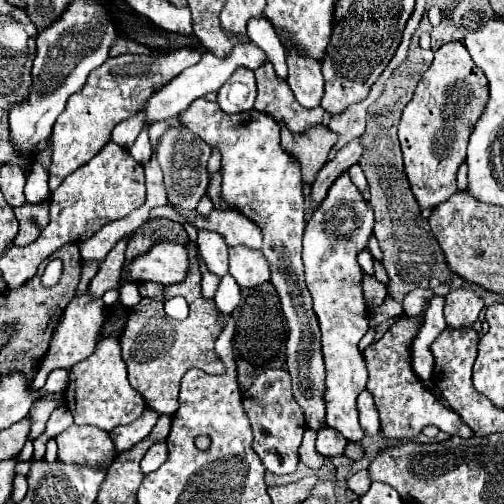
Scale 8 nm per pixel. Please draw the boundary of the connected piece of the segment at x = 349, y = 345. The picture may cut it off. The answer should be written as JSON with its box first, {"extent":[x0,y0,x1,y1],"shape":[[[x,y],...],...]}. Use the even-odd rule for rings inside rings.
{"extent":[303,172,373,442],"shape":[[[343,172],[333,186],[327,192],[327,198],[321,202],[321,206],[313,212],[311,220],[305,226],[303,234],[303,264],[305,264],[305,278],[307,278],[307,288],[313,296],[313,310],[319,318],[321,326],[321,346],[323,346],[323,356],[325,356],[325,368],[327,368],[327,392],[325,392],[325,402],[327,402],[327,426],[339,430],[349,442],[361,440],[365,434],[359,428],[357,420],[357,406],[355,400],[357,396],[365,390],[367,382],[367,368],[365,360],[359,354],[359,340],[365,336],[369,328],[369,314],[363,302],[363,292],[361,292],[361,266],[357,264],[357,252],[367,248],[367,238],[373,232],[373,210],[371,206],[363,200],[361,192],[357,186],[349,180],[349,174]]]}

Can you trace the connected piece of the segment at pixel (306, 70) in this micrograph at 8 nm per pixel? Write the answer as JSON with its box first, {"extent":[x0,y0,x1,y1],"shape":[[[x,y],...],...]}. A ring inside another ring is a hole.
{"extent":[287,50,323,108],"shape":[[[297,50],[287,52],[289,66],[289,86],[297,98],[297,102],[305,108],[315,108],[323,96],[323,76],[321,64],[315,58],[305,58],[305,54],[297,56]]]}

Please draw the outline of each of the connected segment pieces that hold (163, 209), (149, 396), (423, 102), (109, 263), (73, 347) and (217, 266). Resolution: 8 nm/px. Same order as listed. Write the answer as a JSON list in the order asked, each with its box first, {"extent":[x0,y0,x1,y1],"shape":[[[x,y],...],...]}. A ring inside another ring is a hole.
[{"extent":[149,205,191,224],"shape":[[[168,205],[153,208],[149,214],[149,220],[155,218],[168,218],[181,224],[184,224],[185,222],[191,224],[191,222],[189,222],[186,218],[183,218],[180,214],[177,214],[177,212]]]},{"extent":[121,240,225,416],"shape":[[[189,240],[185,248],[189,250],[189,270],[185,280],[163,286],[163,298],[143,298],[135,308],[131,308],[127,326],[121,336],[123,360],[127,364],[131,386],[143,394],[149,408],[167,416],[175,414],[177,410],[179,382],[189,368],[201,368],[207,374],[225,374],[225,366],[213,350],[215,338],[223,328],[221,312],[213,300],[207,300],[201,294],[197,246]],[[175,294],[183,294],[189,304],[189,316],[183,322],[169,318],[163,310],[165,300],[173,298]]]},{"extent":[399,42,487,208],"shape":[[[449,42],[435,52],[431,68],[423,74],[421,82],[417,84],[417,90],[411,98],[411,102],[405,106],[401,122],[399,122],[399,142],[403,152],[403,164],[405,164],[405,176],[409,180],[411,192],[421,208],[435,208],[441,202],[449,200],[451,194],[457,192],[455,174],[465,160],[465,148],[467,140],[471,136],[471,130],[481,116],[485,104],[487,104],[487,78],[475,65],[465,45],[461,42]]]},{"extent":[89,234,129,298],"shape":[[[129,234],[125,238],[121,238],[113,250],[107,254],[107,258],[101,262],[99,272],[95,274],[95,278],[89,284],[89,296],[91,298],[101,298],[105,294],[105,290],[109,288],[117,288],[121,282],[121,268],[125,262],[125,246],[127,246]]]},{"extent":[29,294,105,391],"shape":[[[87,294],[81,298],[73,298],[63,312],[63,318],[61,318],[61,322],[59,322],[59,326],[51,338],[51,346],[47,350],[47,356],[43,358],[39,372],[31,382],[29,389],[32,391],[42,389],[51,370],[55,370],[55,368],[67,368],[69,370],[75,362],[85,360],[85,356],[91,354],[95,348],[95,336],[97,336],[97,330],[103,324],[103,320],[105,320],[103,300],[91,300]]]},{"extent":[197,230,229,276],"shape":[[[199,230],[197,246],[199,246],[199,254],[211,274],[225,276],[229,272],[229,246],[225,244],[221,234]]]}]

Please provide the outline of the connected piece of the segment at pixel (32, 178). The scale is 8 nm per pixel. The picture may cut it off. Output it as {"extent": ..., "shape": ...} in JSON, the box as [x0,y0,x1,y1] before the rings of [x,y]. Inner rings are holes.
{"extent":[24,164,50,204],"shape":[[[33,164],[29,174],[27,174],[27,184],[25,184],[24,194],[26,201],[31,204],[38,204],[50,197],[49,186],[47,186],[47,170],[41,164]]]}

